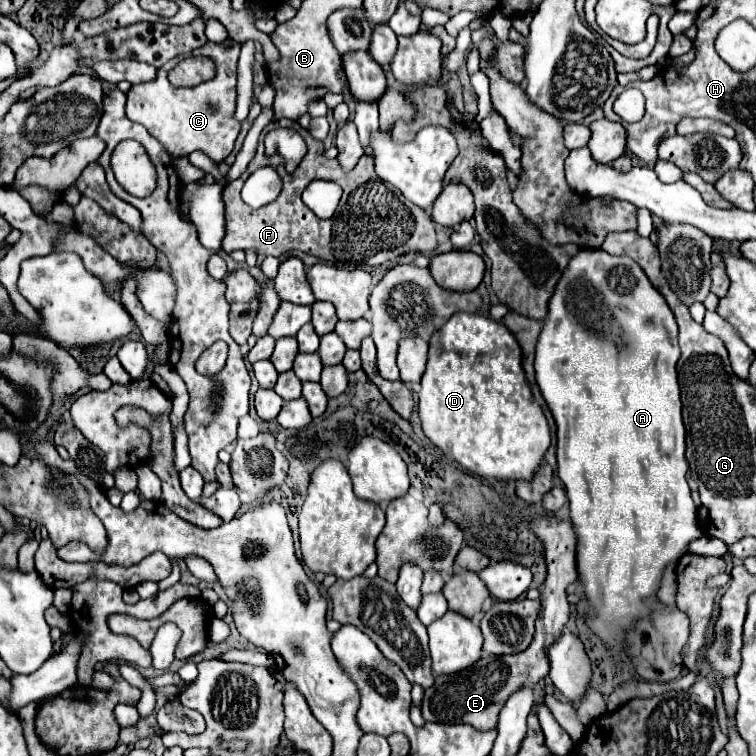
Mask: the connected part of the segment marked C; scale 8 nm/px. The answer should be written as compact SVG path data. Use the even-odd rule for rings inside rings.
M227 38L221 44L207 42L205 46L195 50L195 54L209 56L215 60L217 74L213 80L207 80L193 88L171 86L171 82L167 80L167 74L182 60L182 57L171 59L163 68L157 70L155 80L131 86L131 90L127 92L127 106L125 106L127 118L131 122L145 126L147 132L153 138L157 138L173 158L187 156L189 152L195 152L195 150L203 150L215 162L225 160L231 154L241 128L241 122L233 118L235 98L237 98L235 68L237 68L239 50L241 50L241 44L231 38Z

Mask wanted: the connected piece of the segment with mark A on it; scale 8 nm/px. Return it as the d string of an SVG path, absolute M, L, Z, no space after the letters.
M579 250L579 254L569 262L565 276L557 282L557 292L549 302L549 316L543 322L543 330L537 342L537 356L535 356L535 372L537 384L541 394L551 410L555 424L557 424L557 474L565 484L567 498L569 498L569 516L573 522L573 530L577 534L577 572L583 584L583 594L589 604L587 608L587 626L601 636L601 640L609 646L609 652L615 656L619 650L625 652L623 640L625 632L633 628L639 618L649 616L649 606L645 598L653 598L661 586L663 574L673 560L679 560L689 544L697 540L703 532L699 528L697 506L691 498L691 488L685 480L689 470L689 462L685 458L685 426L681 418L681 390L677 380L677 360L679 360L679 344L677 344L677 322L667 306L665 298L653 288L645 272L639 268L637 262L623 256L611 256L603 250Z

